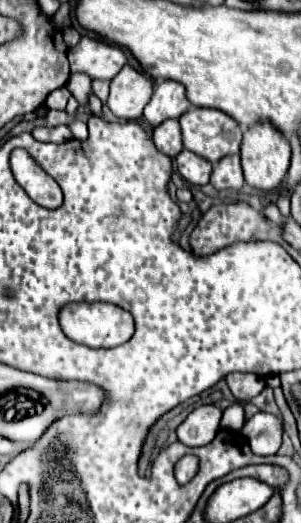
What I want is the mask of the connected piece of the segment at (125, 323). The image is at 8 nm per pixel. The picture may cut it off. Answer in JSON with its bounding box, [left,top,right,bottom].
[58,302,134,348]

